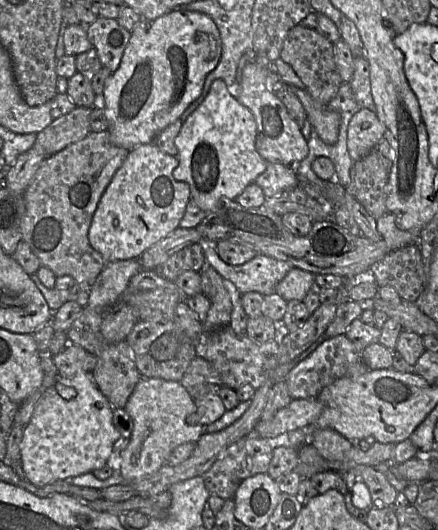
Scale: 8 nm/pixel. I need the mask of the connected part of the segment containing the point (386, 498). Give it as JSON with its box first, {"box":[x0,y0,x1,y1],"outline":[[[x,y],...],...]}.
{"box":[342,465,398,508],"outline":[[[358,465],[347,472],[342,472],[344,477],[346,474],[354,474],[357,480],[360,480],[360,483],[363,483],[367,488],[367,491],[371,497],[372,506],[376,508],[390,507],[394,503],[398,491],[396,491],[387,481],[383,474],[378,472],[374,467],[368,465]]]}

